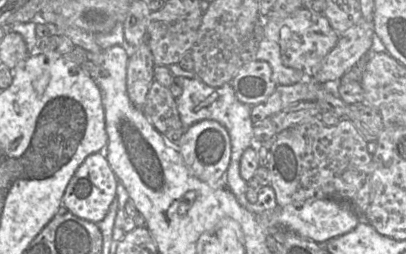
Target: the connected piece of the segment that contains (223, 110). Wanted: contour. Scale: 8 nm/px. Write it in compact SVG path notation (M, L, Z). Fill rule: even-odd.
M182 78L183 91L177 99L179 115L184 127L187 128L201 120L214 120L223 125L229 133L231 141L230 164L225 176L225 186L235 196L238 203L245 209L253 213L259 213L264 209L259 204L251 204L247 199L247 182L240 175L240 162L244 151L257 146L253 142L254 123L251 119L251 107L241 103L235 96L231 83L221 87L213 88L205 84L199 78Z

